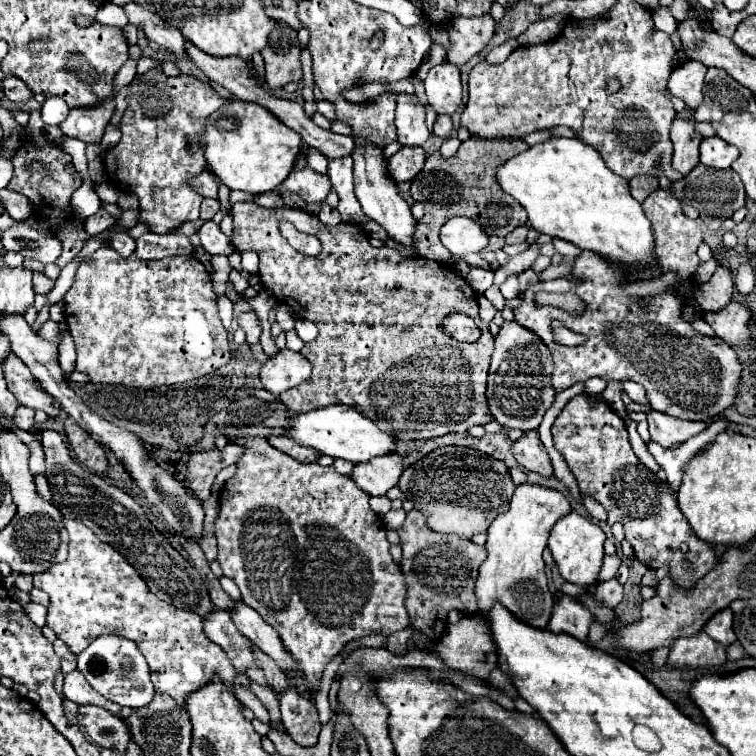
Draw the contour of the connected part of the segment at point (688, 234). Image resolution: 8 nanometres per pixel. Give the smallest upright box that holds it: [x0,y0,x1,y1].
[642,190,704,278]

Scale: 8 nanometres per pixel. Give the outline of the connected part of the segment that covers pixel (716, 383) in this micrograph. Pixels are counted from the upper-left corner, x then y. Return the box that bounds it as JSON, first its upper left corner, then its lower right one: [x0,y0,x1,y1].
[514,252,742,422]

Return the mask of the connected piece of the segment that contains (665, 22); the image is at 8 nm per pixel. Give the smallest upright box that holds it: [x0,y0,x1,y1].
[652,8,676,34]

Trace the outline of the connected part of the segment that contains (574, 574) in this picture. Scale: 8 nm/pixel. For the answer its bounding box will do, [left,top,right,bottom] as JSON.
[548,512,606,588]

